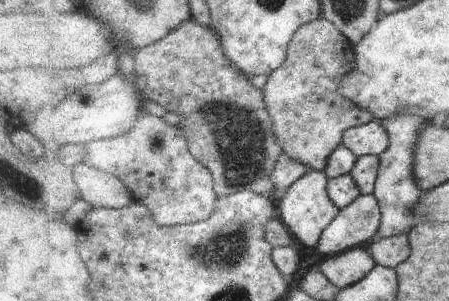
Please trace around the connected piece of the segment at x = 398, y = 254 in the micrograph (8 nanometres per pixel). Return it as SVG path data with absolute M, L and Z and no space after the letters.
M407 233L377 239L369 246L369 249L379 265L394 269L406 263L414 254L410 235Z

